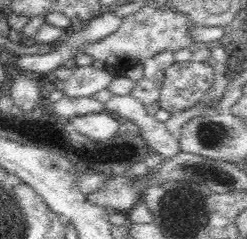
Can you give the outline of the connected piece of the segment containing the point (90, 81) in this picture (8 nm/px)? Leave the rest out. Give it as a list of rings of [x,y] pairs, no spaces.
[[[73,65],[73,74],[63,83],[67,97],[92,97],[101,90],[107,90],[113,76],[107,70],[90,66]]]

